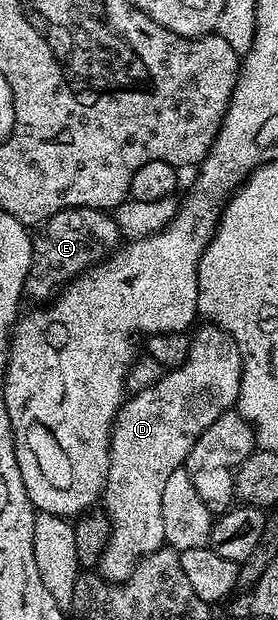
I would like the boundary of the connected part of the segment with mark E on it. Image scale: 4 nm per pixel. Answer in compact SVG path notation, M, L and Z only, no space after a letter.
M64 208L47 217L32 233L31 270L25 279L25 292L41 300L52 288L62 286L104 260L118 247L123 233L108 211L99 208Z

